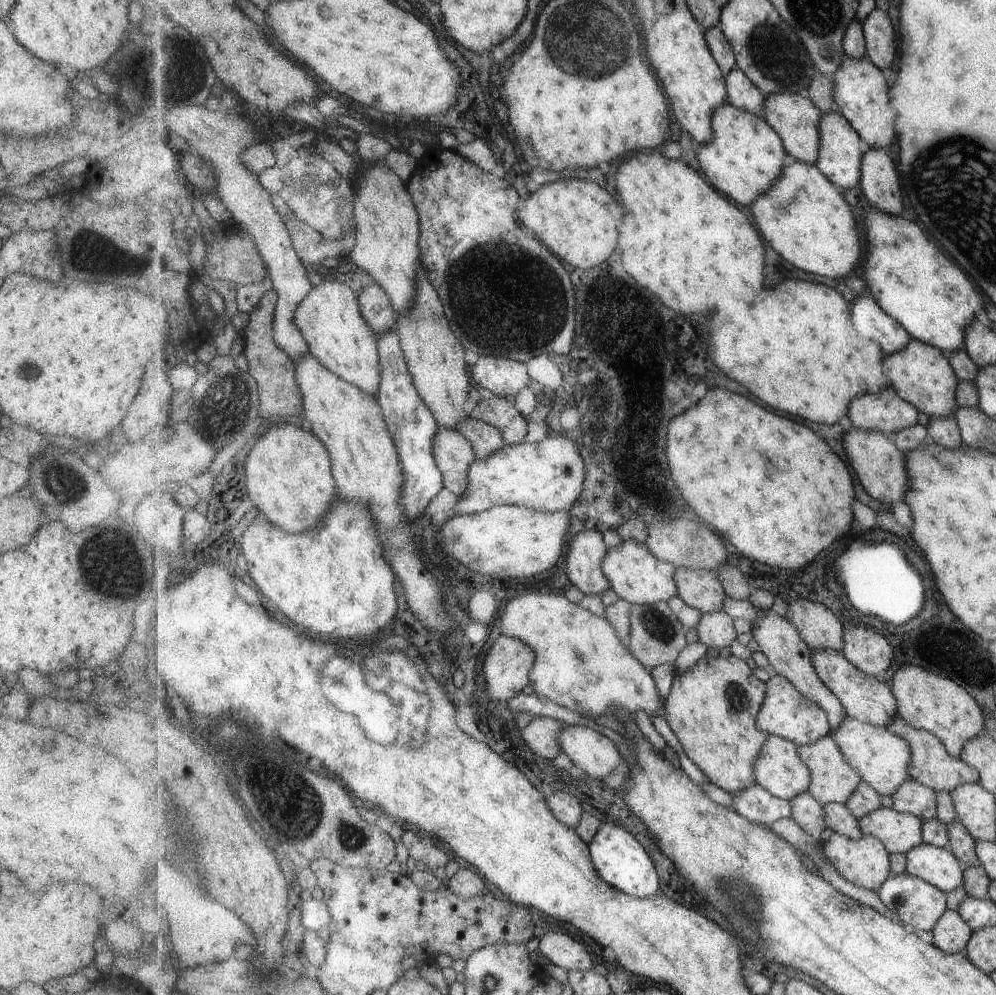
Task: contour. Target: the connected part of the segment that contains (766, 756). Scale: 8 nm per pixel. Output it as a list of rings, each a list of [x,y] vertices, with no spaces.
[[[771,735],[756,760],[756,782],[782,799],[809,791],[811,769],[800,755],[800,746],[779,735]]]

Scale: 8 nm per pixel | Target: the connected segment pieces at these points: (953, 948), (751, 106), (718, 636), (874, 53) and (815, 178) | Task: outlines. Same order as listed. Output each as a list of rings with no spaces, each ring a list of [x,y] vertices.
[[[949,909],[937,921],[933,944],[949,954],[963,952],[972,931],[960,913]]]
[[[739,67],[726,74],[728,102],[735,108],[761,114],[767,95]]]
[[[723,609],[714,613],[703,613],[697,626],[699,640],[711,648],[725,648],[737,638],[733,617]]]
[[[876,6],[863,21],[864,33],[868,44],[868,56],[881,70],[893,64],[897,56],[897,40],[893,38],[895,26],[889,14]]]
[[[791,160],[771,192],[757,198],[753,214],[771,247],[801,270],[843,278],[863,256],[859,222],[845,204],[844,192],[815,164]]]

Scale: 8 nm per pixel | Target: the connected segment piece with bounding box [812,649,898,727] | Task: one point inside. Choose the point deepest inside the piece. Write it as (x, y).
(867, 698)

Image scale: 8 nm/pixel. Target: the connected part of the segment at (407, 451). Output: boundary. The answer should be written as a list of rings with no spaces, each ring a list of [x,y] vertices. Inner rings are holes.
[[[397,329],[382,331],[379,334],[378,347],[382,381],[377,397],[384,412],[385,422],[396,442],[402,468],[405,470],[400,504],[404,506],[408,518],[414,521],[421,512],[427,510],[431,501],[445,488],[444,474],[437,466],[434,455],[434,440],[441,426],[432,409],[421,398],[414,383],[414,376],[409,370],[404,350],[401,348],[400,334]]]

